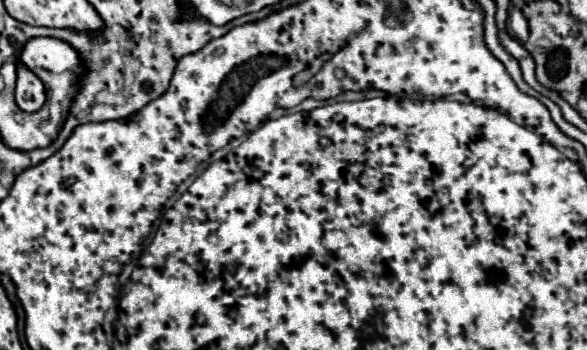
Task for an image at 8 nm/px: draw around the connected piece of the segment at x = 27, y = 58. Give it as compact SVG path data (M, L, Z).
M31 38L19 52L19 60L29 70L45 68L51 72L77 72L81 68L77 52L57 38Z

